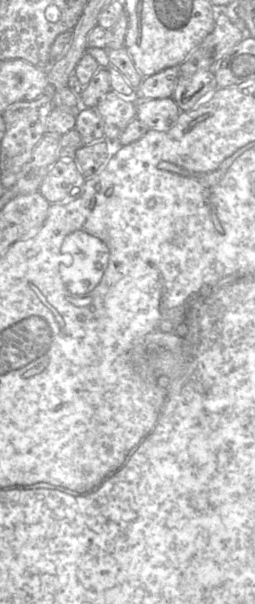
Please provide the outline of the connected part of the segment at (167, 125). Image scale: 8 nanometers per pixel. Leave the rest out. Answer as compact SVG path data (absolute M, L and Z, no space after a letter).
M172 97L137 101L136 118L150 129L169 130L178 119L181 110Z

